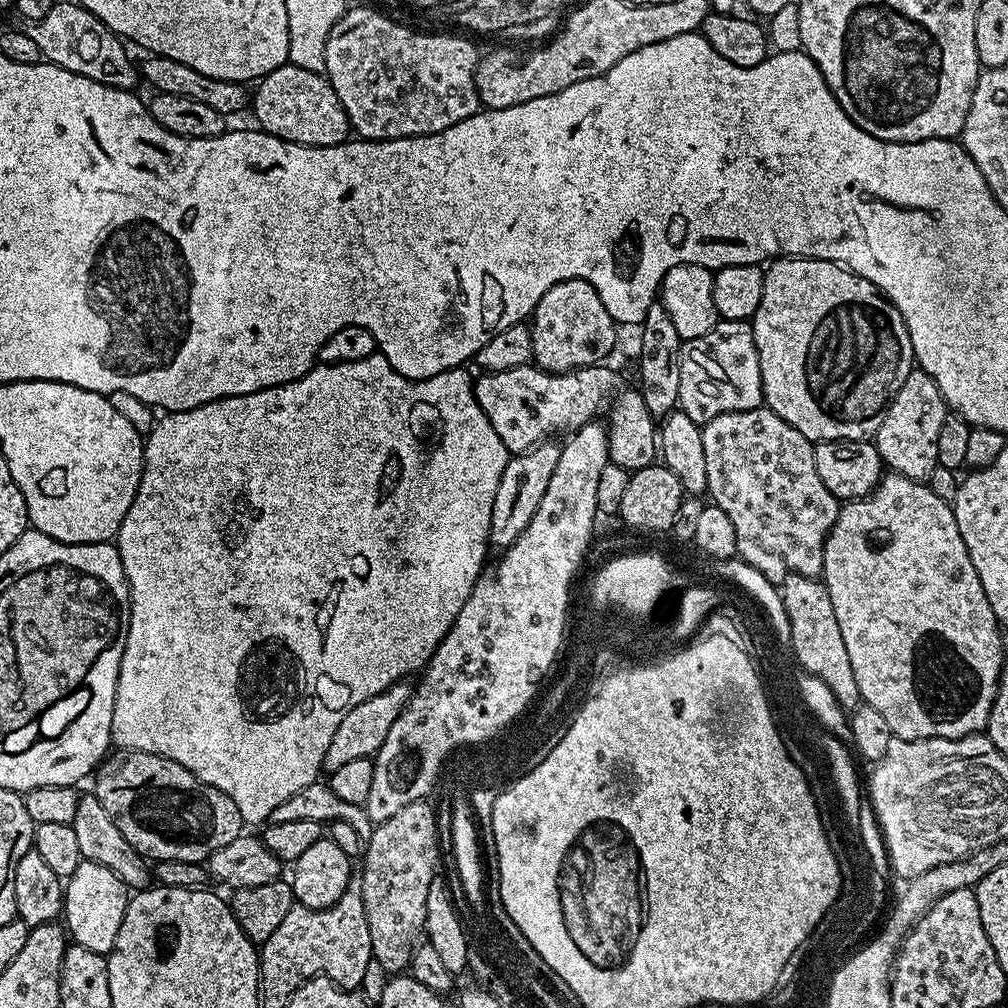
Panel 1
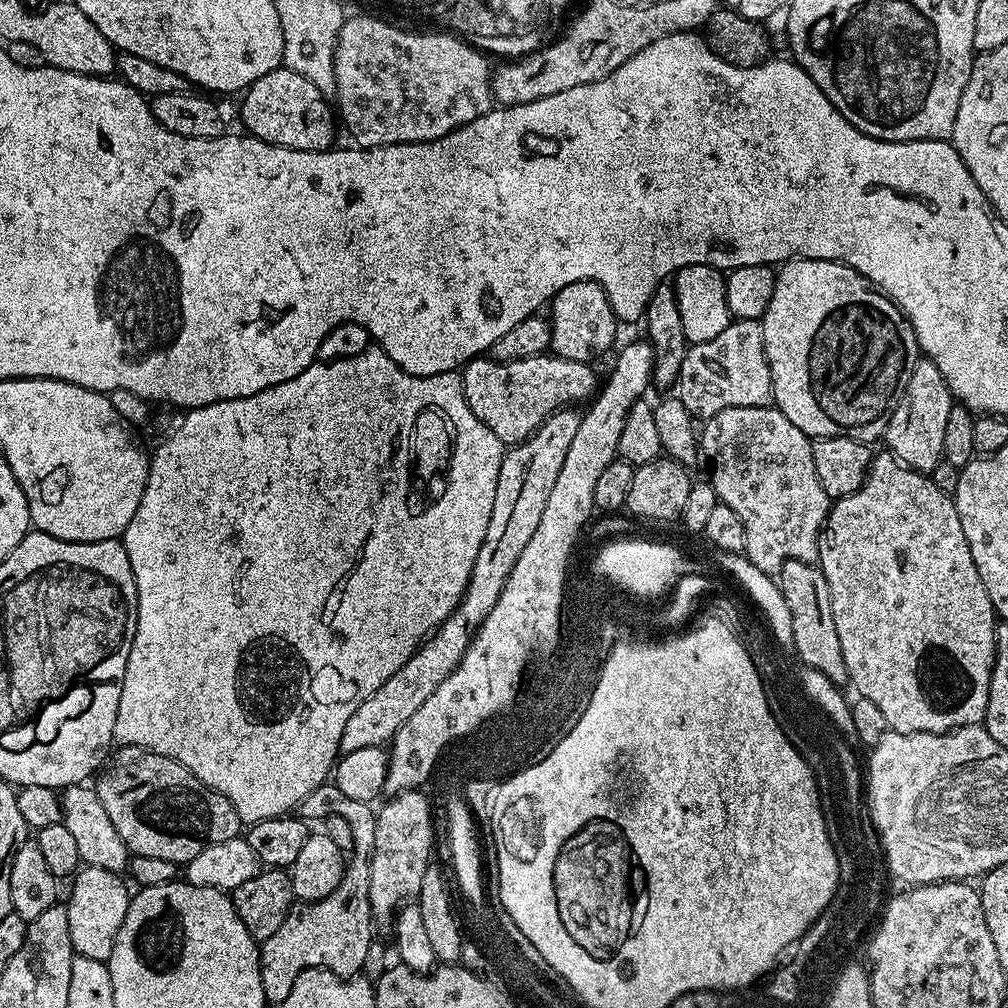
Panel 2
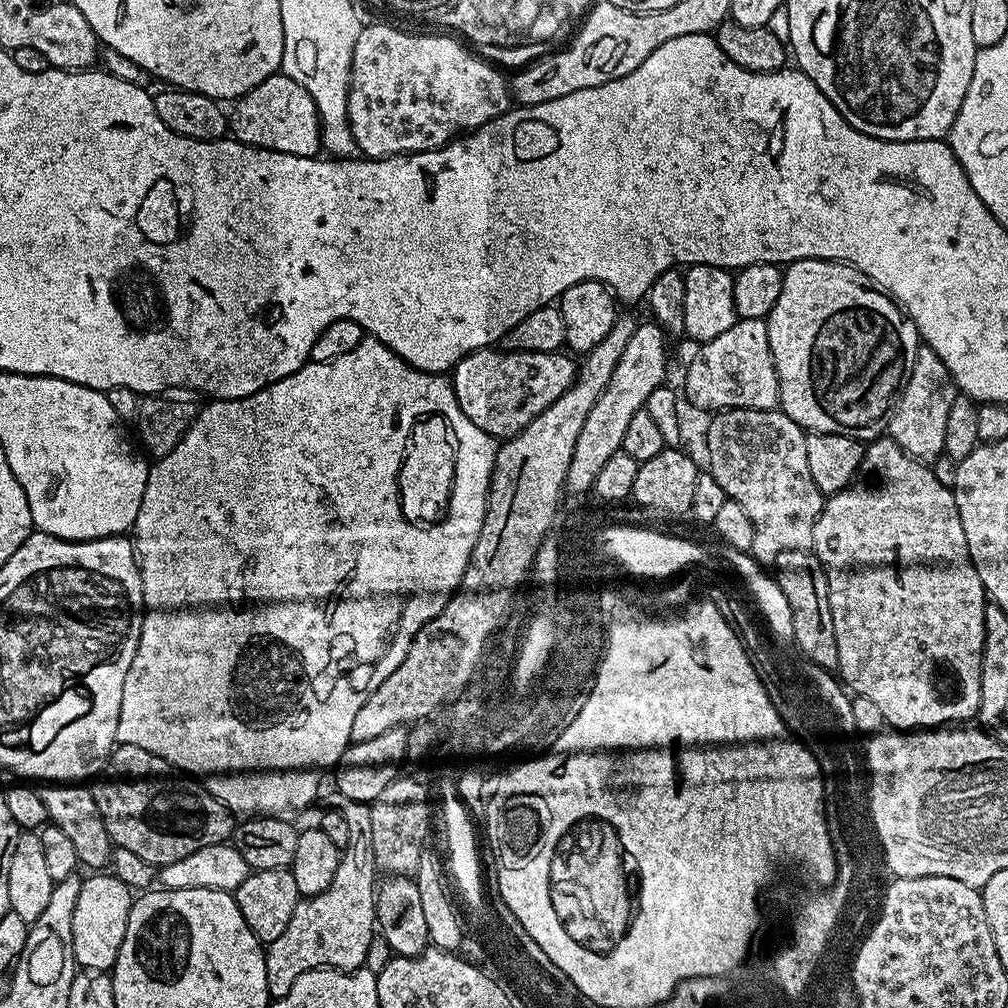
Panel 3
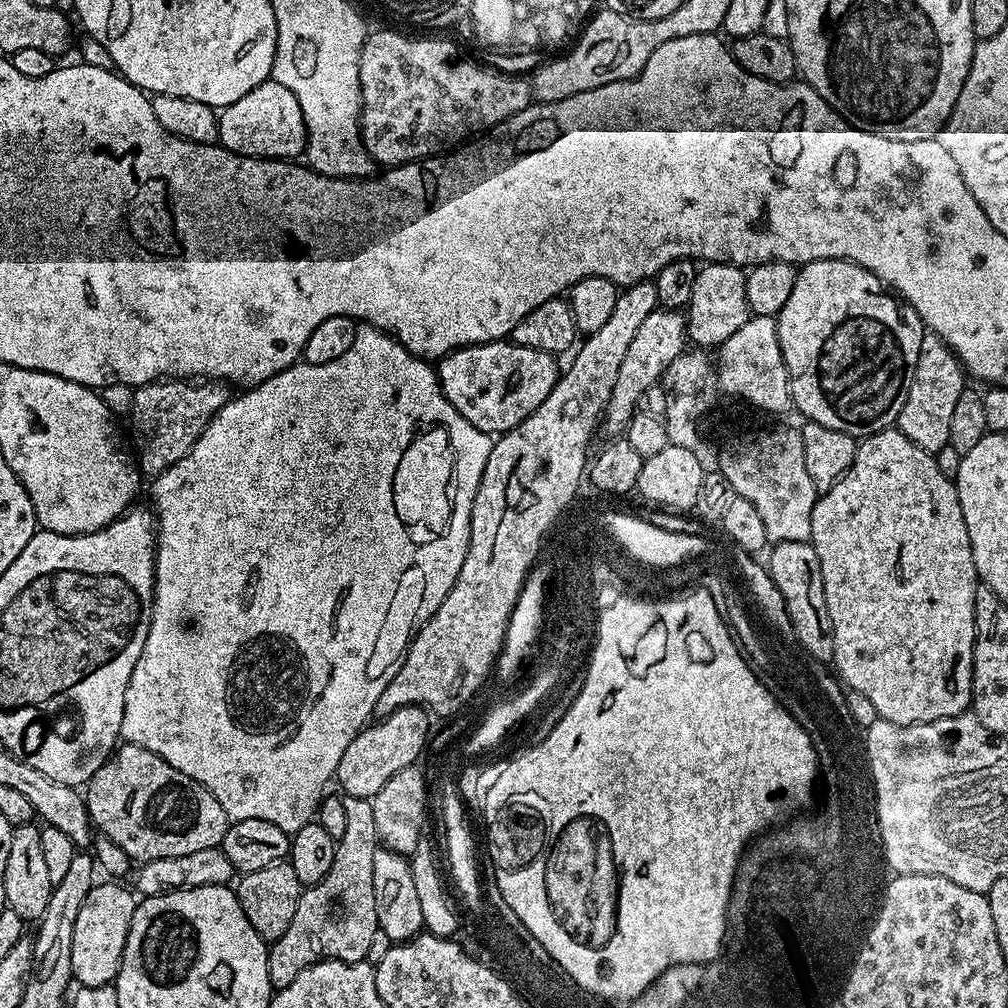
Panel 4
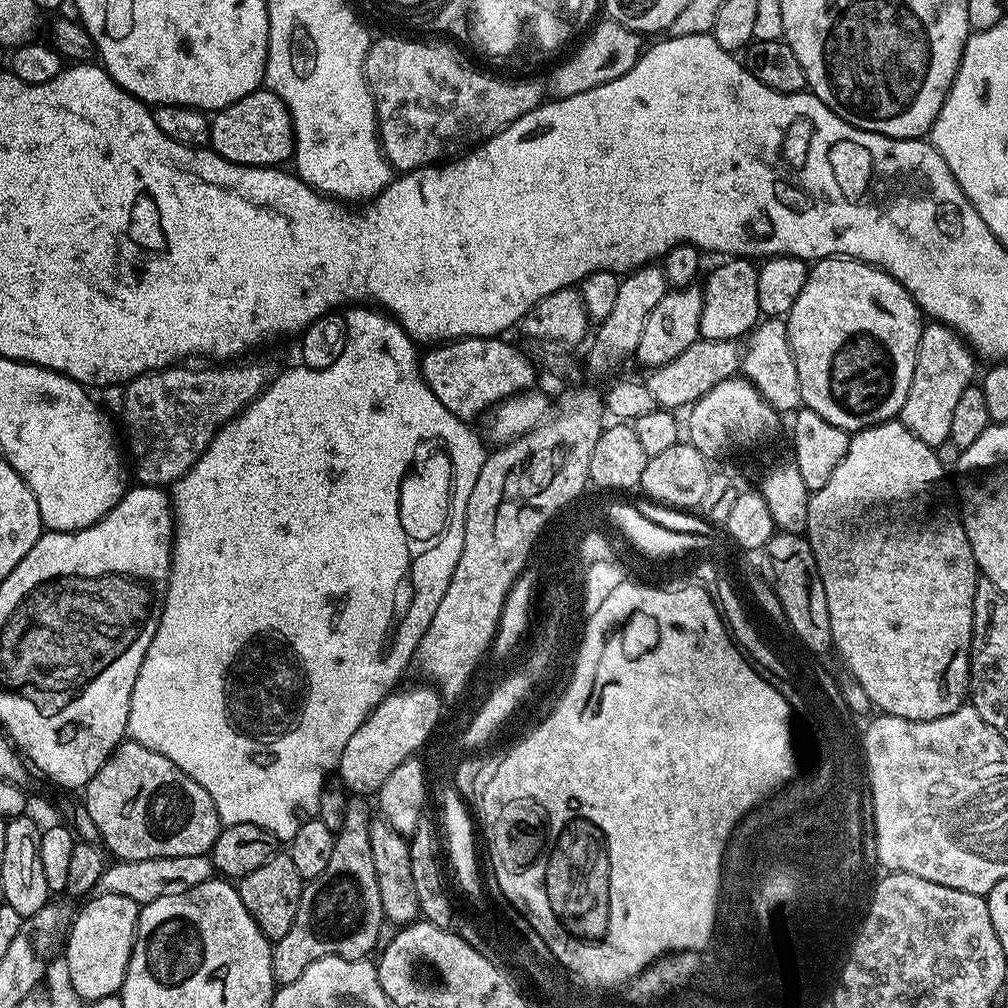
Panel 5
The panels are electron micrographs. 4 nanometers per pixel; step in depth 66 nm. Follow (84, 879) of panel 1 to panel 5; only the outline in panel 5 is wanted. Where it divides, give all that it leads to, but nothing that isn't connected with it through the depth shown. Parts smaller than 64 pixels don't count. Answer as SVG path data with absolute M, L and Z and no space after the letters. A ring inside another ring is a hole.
M105 892L93 895L81 904L84 905L81 906L76 921L73 924L71 921L67 929L62 953L64 952L64 960L68 963L68 980L72 983L73 990L81 996L81 1001L87 1002L119 993L126 978L141 905L136 904L134 898L122 898L122 894Z

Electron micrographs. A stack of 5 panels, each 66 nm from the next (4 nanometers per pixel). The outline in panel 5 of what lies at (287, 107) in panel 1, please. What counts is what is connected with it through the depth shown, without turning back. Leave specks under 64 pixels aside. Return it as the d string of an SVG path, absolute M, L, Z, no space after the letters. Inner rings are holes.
M257 90L246 94L238 102L230 106L219 109L211 117L212 139L210 147L213 152L217 152L222 158L226 158L235 164L249 164L259 168L270 168L283 165L283 160L291 161L296 151L296 135L292 129L292 115L285 106L284 99L275 96L274 93L267 90Z

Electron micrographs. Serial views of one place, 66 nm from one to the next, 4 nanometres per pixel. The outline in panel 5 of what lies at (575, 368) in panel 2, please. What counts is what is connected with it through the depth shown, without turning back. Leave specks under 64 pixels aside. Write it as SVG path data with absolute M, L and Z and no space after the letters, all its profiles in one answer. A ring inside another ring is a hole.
M470 336L462 340L450 340L437 343L428 353L423 353L420 360L420 372L424 375L424 380L434 390L434 398L450 410L459 420L472 422L475 416L483 417L485 413L496 407L504 400L509 400L511 396L519 396L521 392L529 391L536 380L536 368L528 361L528 356L524 352L519 352L516 348L511 348L502 338L481 338Z

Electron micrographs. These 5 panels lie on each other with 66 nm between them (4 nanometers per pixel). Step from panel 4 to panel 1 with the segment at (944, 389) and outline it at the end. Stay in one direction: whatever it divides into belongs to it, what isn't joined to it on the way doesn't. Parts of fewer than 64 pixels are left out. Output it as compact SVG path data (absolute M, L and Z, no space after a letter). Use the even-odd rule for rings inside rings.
M919 370L911 372L906 382L902 382L898 394L884 409L883 414L874 443L878 454L884 459L885 469L902 474L911 480L926 482L930 474L938 467L938 433L942 430L942 422L946 415L946 405L934 378L930 378L930 374Z

